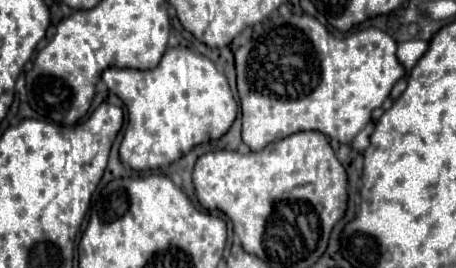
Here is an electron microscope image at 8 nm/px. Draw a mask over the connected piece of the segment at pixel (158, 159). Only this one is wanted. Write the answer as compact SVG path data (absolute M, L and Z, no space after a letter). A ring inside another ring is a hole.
M188 47L168 49L156 69L148 71L116 69L116 67L106 69L102 73L102 81L112 93L116 93L124 101L128 109L128 127L120 145L120 161L130 165L134 171L160 169L184 157L192 147L224 137L238 113L238 105L232 97L224 73L220 73L208 57L198 55Z

